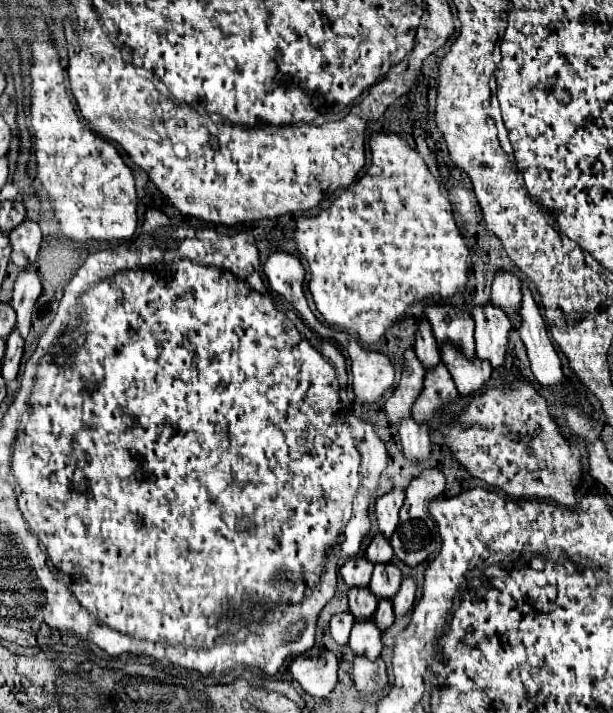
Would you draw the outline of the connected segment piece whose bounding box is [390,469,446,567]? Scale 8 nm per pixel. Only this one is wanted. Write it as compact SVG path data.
M436 469L422 471L406 487L406 501L404 501L404 505L400 509L400 521L396 525L396 531L390 537L390 543L394 547L394 555L400 561L404 561L406 565L410 565L410 567L416 567L418 563L426 561L432 553L438 551L438 543L436 543L436 523L432 521L432 517L428 513L428 503L436 495L440 495L444 491L444 487L446 487L446 479Z

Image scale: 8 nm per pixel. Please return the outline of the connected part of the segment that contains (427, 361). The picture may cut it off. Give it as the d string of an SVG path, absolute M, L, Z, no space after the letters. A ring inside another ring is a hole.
M422 319L418 323L418 331L416 331L416 343L414 343L414 351L418 355L418 359L422 361L422 365L434 367L436 363L440 363L440 351L438 351L438 343L436 337L432 333L432 327L428 323L428 319Z

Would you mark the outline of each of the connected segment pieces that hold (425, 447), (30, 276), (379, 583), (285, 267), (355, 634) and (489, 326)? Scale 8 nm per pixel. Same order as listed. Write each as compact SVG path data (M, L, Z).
M412 417L400 421L400 441L404 455L412 461L422 461L430 457L430 433L428 427L416 423Z
M26 269L18 275L16 283L14 283L14 297L12 297L12 307L18 313L18 331L20 335L26 339L28 331L30 331L30 317L36 305L38 295L42 293L42 283L36 271Z
M392 561L390 563L376 563L374 575L372 575L368 587L372 589L372 593L376 593L376 597L392 599L400 587L400 579L402 579L402 573Z
M286 251L272 253L264 263L264 273L268 277L270 287L282 297L286 297L286 301L294 309L298 309L302 317L314 315L304 297L304 267L296 255Z
M372 619L356 621L352 627L352 635L348 645L352 647L354 655L368 655L368 659L376 659L382 651L382 641L380 641L380 629Z
M486 303L484 307L474 307L472 317L476 321L476 355L488 359L492 367L500 367L508 345L508 331L512 329L506 313L492 303Z

